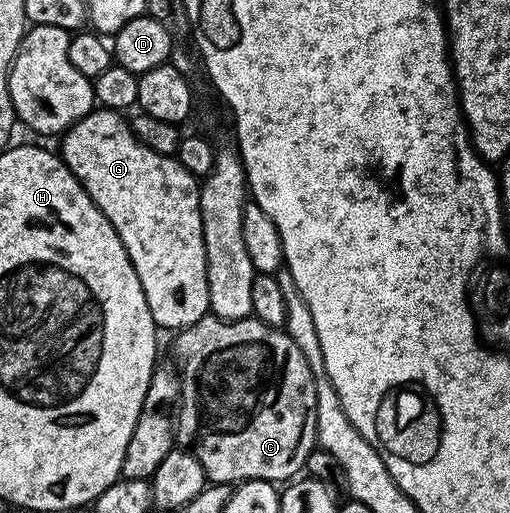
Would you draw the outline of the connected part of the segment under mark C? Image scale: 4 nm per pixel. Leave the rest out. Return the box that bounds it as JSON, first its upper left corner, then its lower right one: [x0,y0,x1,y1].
[172,312,318,484]

